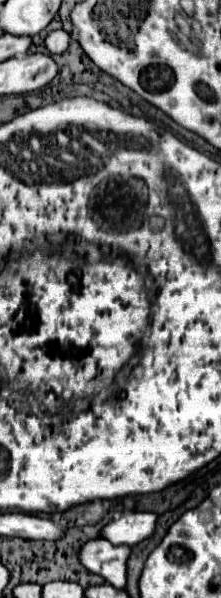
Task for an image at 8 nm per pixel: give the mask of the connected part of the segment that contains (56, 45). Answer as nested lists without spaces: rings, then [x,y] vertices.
[[[54,30],[46,38],[46,48],[50,50],[50,54],[62,54],[66,52],[68,46],[70,46],[70,34],[64,30]]]

